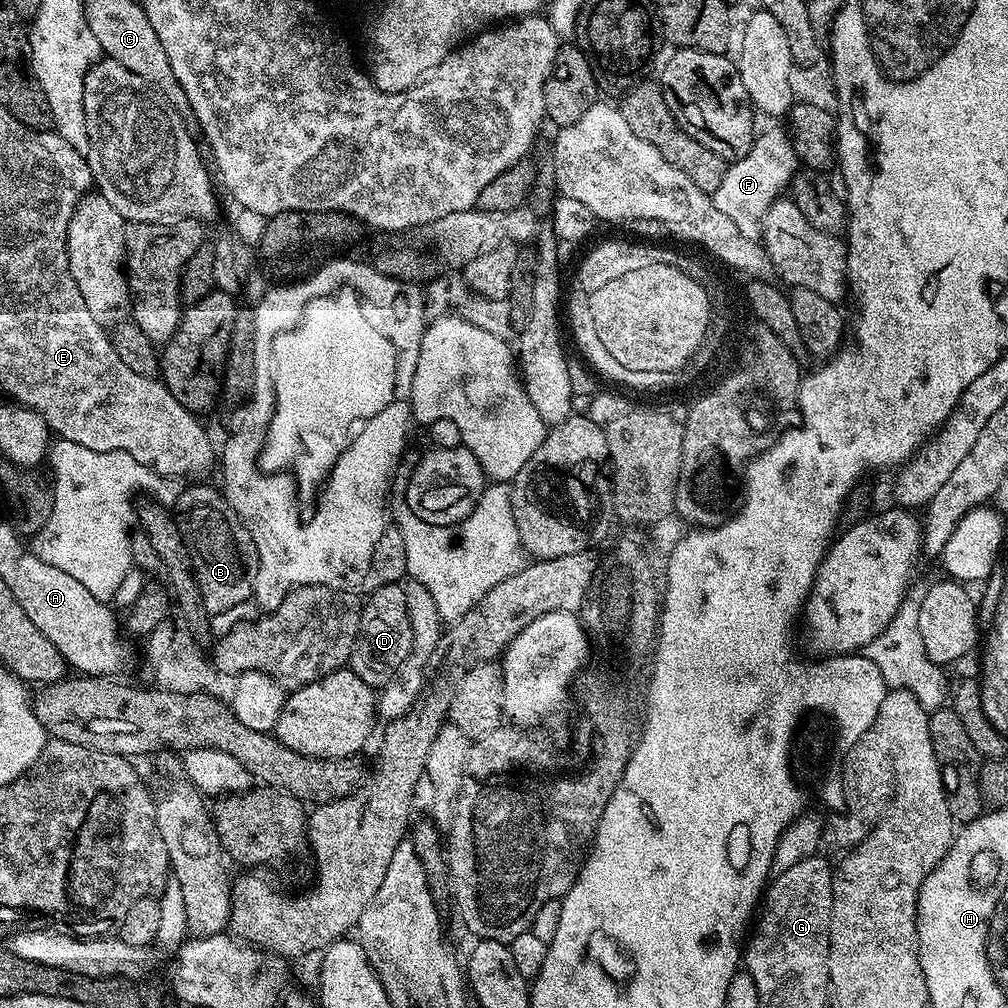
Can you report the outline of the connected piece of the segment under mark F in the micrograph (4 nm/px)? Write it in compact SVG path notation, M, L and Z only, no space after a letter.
M783 127L768 128L759 133L750 146L750 154L746 154L741 160L733 160L728 164L726 174L722 178L722 186L710 193L714 206L746 234L746 238L759 241L764 235L764 219L768 213L768 207L781 199L780 192L789 187L793 176L798 171L798 159L795 146L789 133Z

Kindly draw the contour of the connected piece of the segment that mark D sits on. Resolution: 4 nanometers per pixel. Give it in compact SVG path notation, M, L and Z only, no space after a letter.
M403 583L382 586L378 590L367 593L360 610L360 629L358 638L354 642L350 667L362 682L366 682L373 690L379 690L389 684L396 676L396 671L406 662L412 649L412 631L410 630L410 614L406 610L406 594Z

